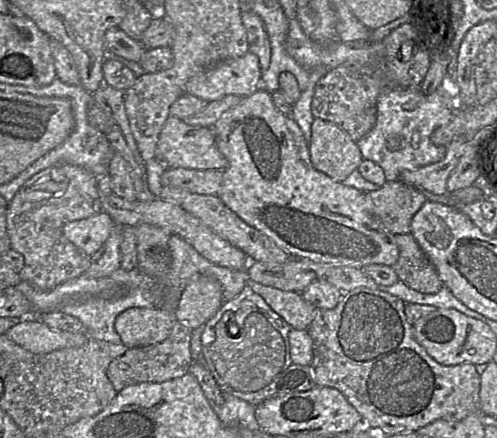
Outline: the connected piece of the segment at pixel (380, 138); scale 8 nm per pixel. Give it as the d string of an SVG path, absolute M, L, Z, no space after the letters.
M449 74L444 77L439 88L432 94L424 94L421 84L404 89L384 89L379 96L377 108L375 126L357 141L357 145L364 159L375 162L383 169L387 182L398 180L403 170L416 170L441 161L446 155L447 147L434 144L431 135L435 129L449 123L456 111L461 109L458 107L458 86Z

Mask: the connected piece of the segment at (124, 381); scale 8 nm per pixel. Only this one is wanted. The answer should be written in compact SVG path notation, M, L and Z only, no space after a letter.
M175 321L171 334L164 341L147 347L128 349L123 355L114 359L106 371L114 389L119 392L128 386L146 382L162 383L188 374L193 362L192 331L193 329Z

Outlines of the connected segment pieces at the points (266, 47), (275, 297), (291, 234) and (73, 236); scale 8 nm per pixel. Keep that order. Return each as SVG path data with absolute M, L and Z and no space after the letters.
M241 10L241 19L247 33L249 52L258 57L262 72L266 71L270 64L271 48L263 22L253 11Z
M251 280L248 286L260 295L292 329L308 330L316 308L304 300L301 293L283 291Z
M258 89L243 97L212 126L218 149L227 160L220 199L243 221L269 237L291 256L358 269L370 264L393 266L399 257L395 234L385 229L370 211L366 193L334 181L314 168L308 143L300 127L275 107L271 94Z
M99 212L89 218L67 223L63 233L70 242L91 257L108 239L115 226L110 215Z

